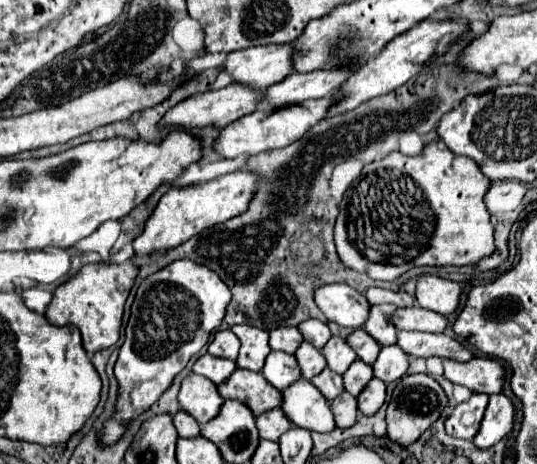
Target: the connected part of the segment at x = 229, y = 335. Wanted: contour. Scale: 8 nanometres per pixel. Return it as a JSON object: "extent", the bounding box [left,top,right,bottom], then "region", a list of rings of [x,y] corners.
{"extent":[208,331,240,361],"region":[[[218,331],[212,339],[212,343],[208,345],[210,355],[226,357],[226,359],[232,359],[232,361],[236,361],[238,349],[240,349],[240,341],[232,331]]]}

